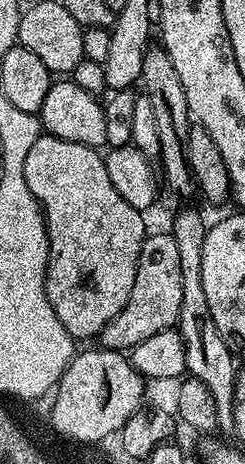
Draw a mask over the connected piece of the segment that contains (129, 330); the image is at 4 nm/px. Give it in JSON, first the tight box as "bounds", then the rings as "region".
{"bounds":[99,231,181,353],"region":[[[170,231],[144,235],[139,262],[141,278],[136,279],[129,302],[125,302],[121,314],[117,314],[117,318],[99,332],[99,348],[126,353],[145,342],[145,338],[153,338],[153,334],[161,334],[161,330],[178,325],[181,314],[181,261],[177,242],[173,242]]]}

